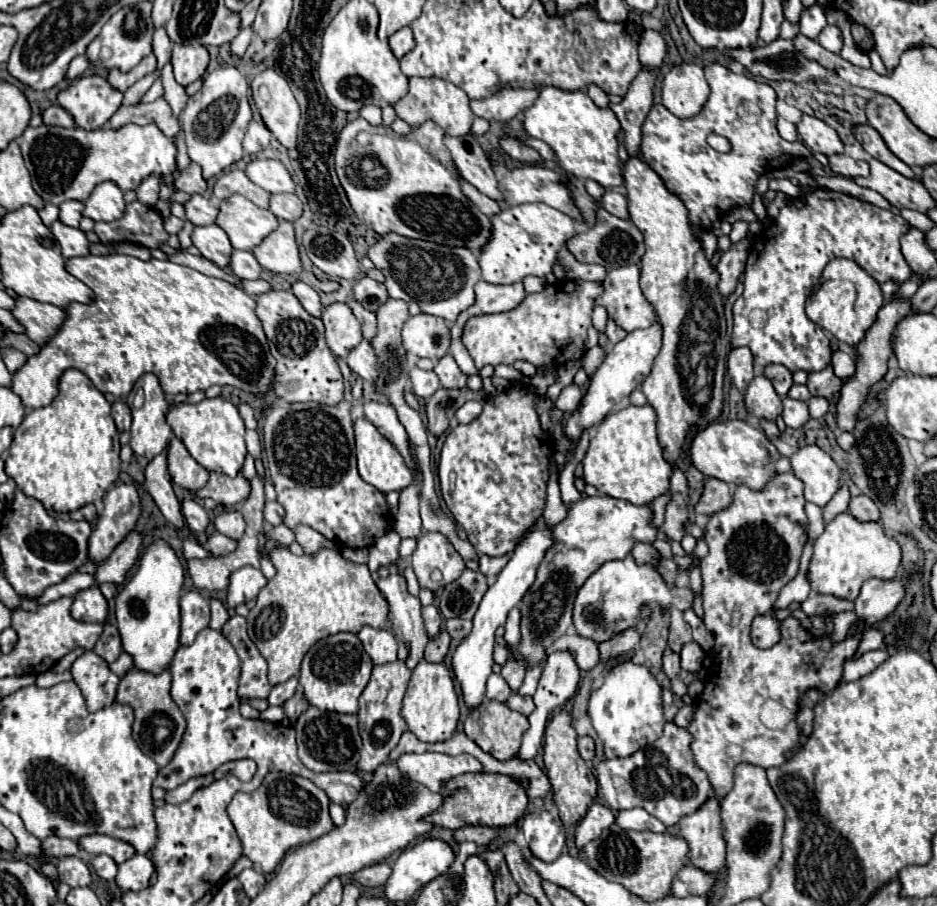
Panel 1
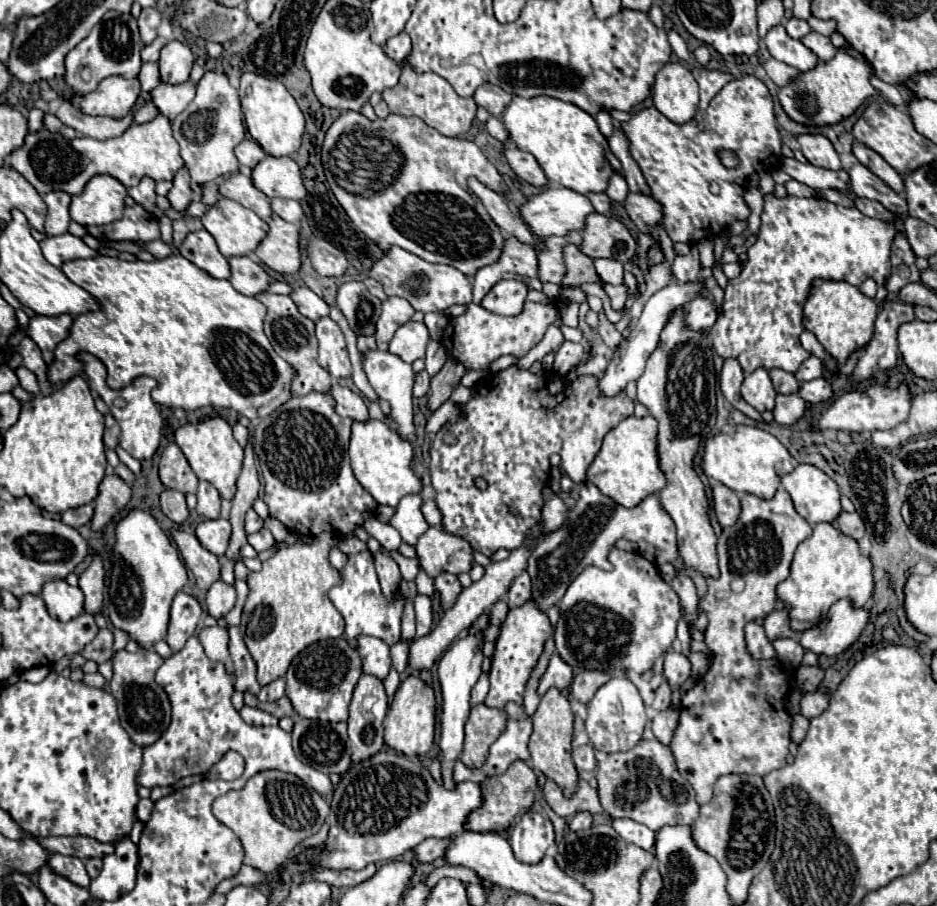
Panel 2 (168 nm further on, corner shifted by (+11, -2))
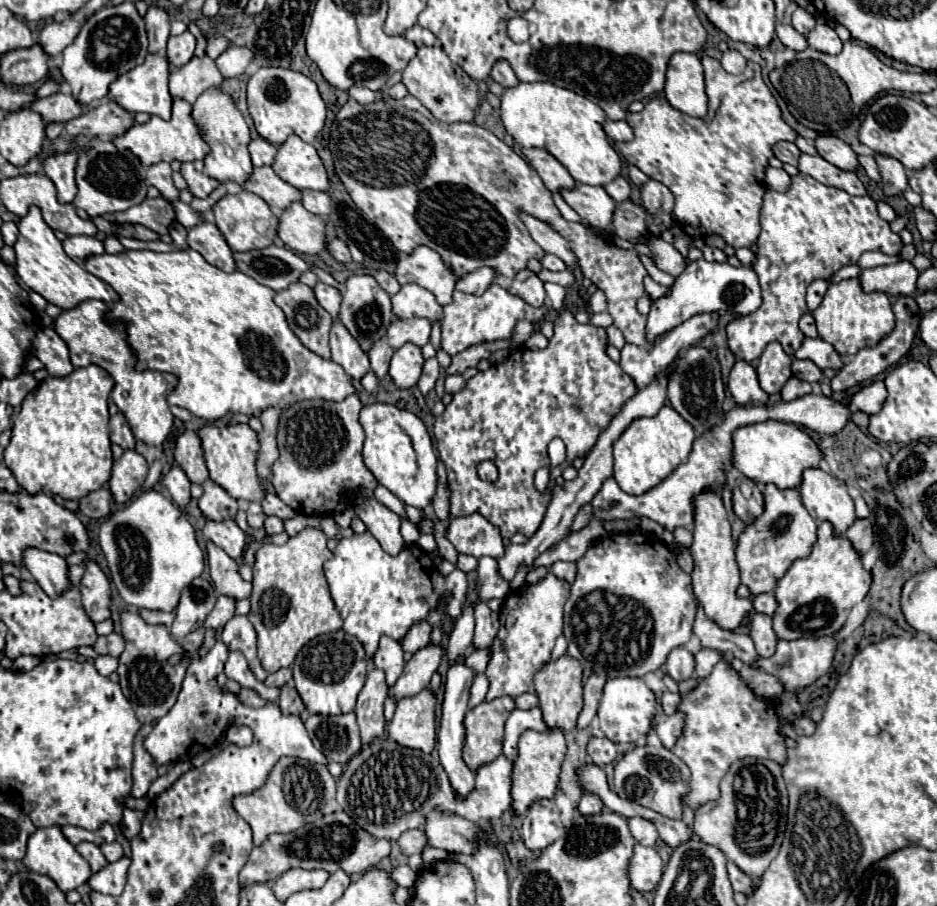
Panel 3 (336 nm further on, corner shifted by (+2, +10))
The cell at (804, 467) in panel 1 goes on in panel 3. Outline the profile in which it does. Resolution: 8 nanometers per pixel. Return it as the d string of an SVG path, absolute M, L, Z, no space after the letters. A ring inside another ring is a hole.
M808 467L804 473L802 473L802 483L800 483L800 495L802 495L802 503L804 507L808 509L808 513L814 517L814 519L822 519L822 521L830 521L834 525L834 531L836 533L844 533L856 519L856 513L854 513L854 501L852 497L848 495L848 489L846 489L846 483L826 471L822 471L820 467Z

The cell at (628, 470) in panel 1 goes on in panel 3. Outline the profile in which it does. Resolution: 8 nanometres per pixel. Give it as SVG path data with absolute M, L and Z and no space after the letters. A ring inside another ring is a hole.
M664 405L656 417L634 419L624 433L614 441L614 479L622 491L630 495L642 495L666 479L680 463L688 461L692 443L696 439L694 429L670 407Z

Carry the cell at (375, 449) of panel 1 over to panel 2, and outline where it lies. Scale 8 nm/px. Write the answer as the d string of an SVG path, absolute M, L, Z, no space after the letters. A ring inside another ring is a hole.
M367 419L367 421L353 421L353 433L351 433L351 447L349 447L351 467L355 473L355 479L361 483L365 491L371 493L371 497L379 505L397 507L399 499L411 493L421 493L423 483L411 469L413 465L413 445L405 441L397 429L387 425L381 419Z

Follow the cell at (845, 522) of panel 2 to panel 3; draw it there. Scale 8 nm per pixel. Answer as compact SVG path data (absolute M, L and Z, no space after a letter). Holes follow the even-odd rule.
M856 519L850 527L848 527L848 531L844 533L848 539L850 539L850 543L856 547L856 551L860 551L862 555L872 547L872 525L870 525L870 521L868 519Z

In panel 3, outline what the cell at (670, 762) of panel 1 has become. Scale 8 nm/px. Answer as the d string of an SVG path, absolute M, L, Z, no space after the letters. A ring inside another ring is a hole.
M634 747L616 763L614 791L620 797L624 793L626 799L632 799L664 817L682 819L684 797L690 793L690 771L686 763L666 747Z

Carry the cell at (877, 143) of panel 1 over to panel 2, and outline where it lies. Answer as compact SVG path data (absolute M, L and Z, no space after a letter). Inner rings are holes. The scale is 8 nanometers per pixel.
M853 143L853 155L859 159L859 163L863 163L865 167L871 167L871 171L875 171L875 175L879 175L879 179L883 179L883 183L887 183L895 193L903 193L903 179L899 177L899 173L873 149L865 147L863 143Z

